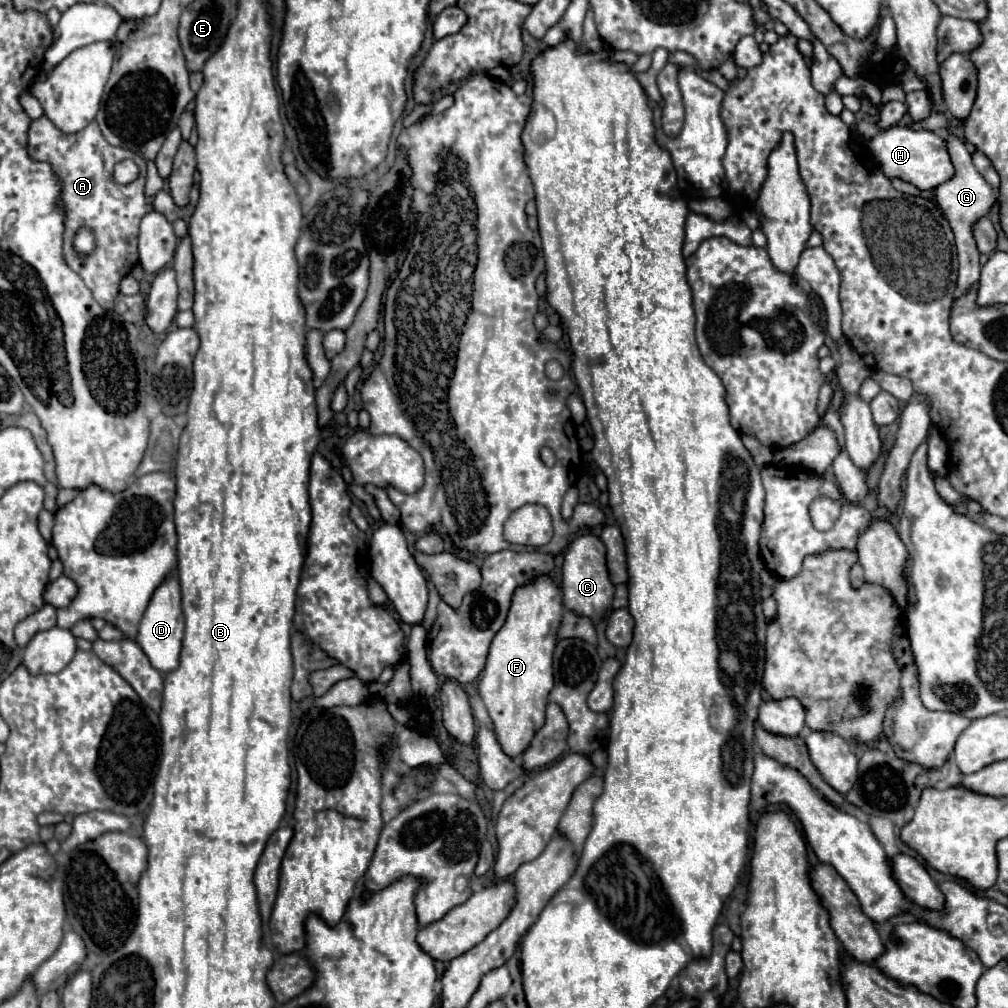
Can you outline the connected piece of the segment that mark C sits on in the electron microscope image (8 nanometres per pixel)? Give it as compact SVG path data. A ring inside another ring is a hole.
M582 534L574 538L564 552L564 564L562 564L562 592L566 608L580 616L588 616L590 620L596 620L610 608L612 590L614 584L608 578L604 542L596 534Z

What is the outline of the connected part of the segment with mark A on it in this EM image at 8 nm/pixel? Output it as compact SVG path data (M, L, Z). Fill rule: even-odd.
M42 116L40 120L32 120L28 132L28 152L36 160L50 162L54 172L62 180L62 198L66 208L64 258L68 266L82 276L84 284L92 290L100 306L104 306L106 310L112 308L122 276L126 276L138 262L138 224L146 214L154 210L154 196L144 194L146 160L140 154L108 144L100 134L96 122L90 122L84 130L76 134L64 134L46 116ZM124 158L132 158L140 166L140 176L134 182L120 186L112 180L112 170L114 164ZM80 228L90 228L96 240L96 248L86 256L76 254L72 246L74 236Z

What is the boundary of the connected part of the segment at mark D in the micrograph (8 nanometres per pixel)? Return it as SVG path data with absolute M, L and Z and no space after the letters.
M168 574L164 582L154 590L150 604L144 612L144 618L140 620L138 636L136 642L148 656L150 664L166 674L168 670L174 670L178 666L178 656L180 656L180 646L182 646L182 636L184 636L184 614L180 608L180 584L176 574Z

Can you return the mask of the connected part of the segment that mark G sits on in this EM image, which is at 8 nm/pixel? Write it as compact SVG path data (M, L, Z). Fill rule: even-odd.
M948 138L948 152L950 152L952 164L956 168L956 174L952 180L948 180L936 188L936 202L944 210L948 222L950 222L950 228L956 236L956 250L958 250L958 262L960 262L956 284L958 284L958 292L964 292L964 290L968 290L970 284L980 280L980 260L978 260L980 252L976 248L972 226L992 210L992 206L996 204L996 196L994 196L992 188L988 186L988 182L974 168L970 152L958 138Z

